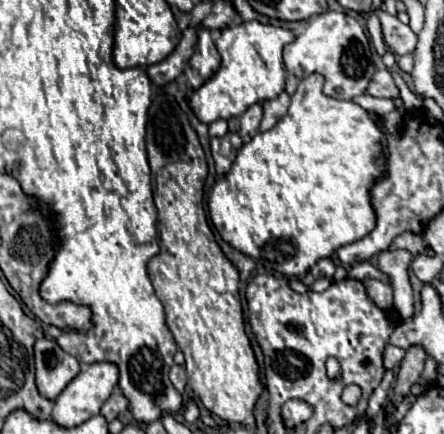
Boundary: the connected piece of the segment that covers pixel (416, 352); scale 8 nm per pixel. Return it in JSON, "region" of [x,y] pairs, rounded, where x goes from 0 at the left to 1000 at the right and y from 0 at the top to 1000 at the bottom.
{"region":[[[930,795],[930,800],[917,804],[917,813],[903,832],[899,859],[894,859],[894,882],[890,882],[894,901],[903,901],[908,910],[926,906],[926,892],[948,873],[957,823],[962,823],[962,813],[944,795]]]}

